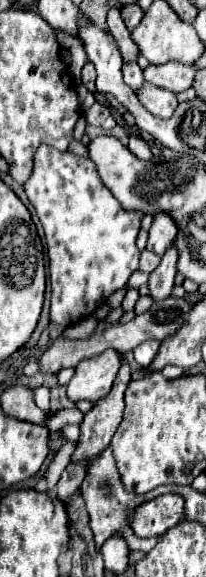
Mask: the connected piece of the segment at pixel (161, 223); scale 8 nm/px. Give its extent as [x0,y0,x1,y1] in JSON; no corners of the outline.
[148,215,176,255]

